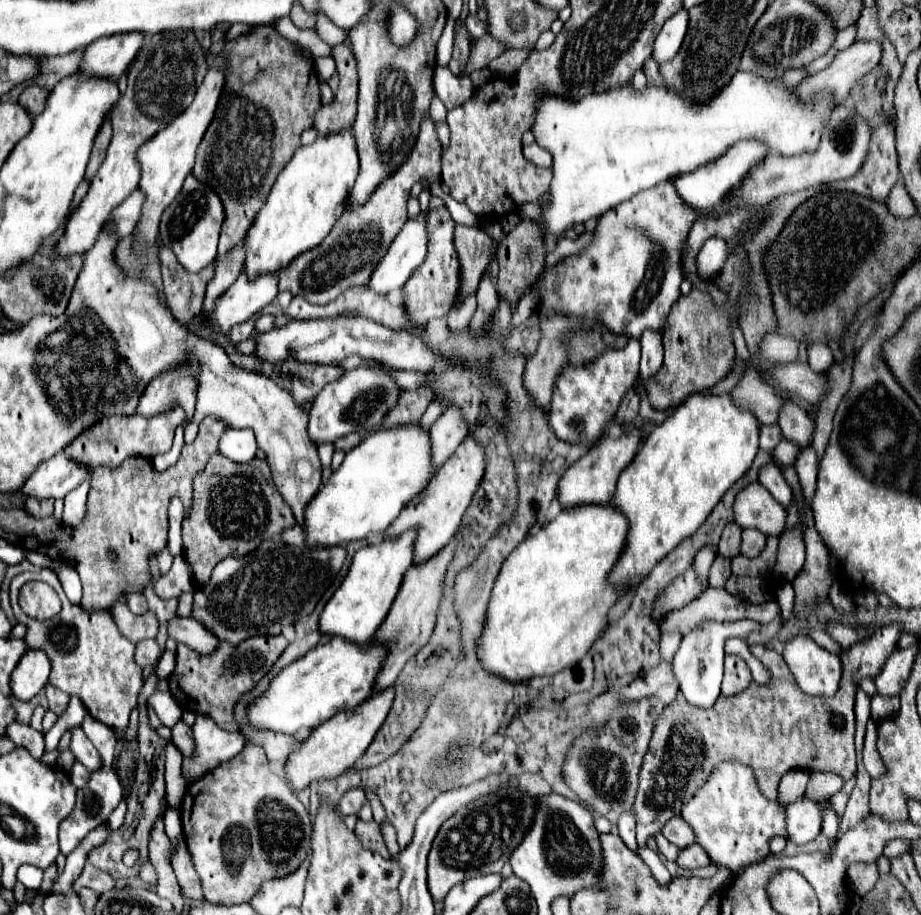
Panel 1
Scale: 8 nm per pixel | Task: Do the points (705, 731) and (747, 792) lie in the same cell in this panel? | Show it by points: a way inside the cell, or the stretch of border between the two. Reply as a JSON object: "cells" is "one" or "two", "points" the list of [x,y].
{"cells":"two","points":[[707,782],[711,774],[714,774],[715,768],[721,765],[721,762],[736,760],[753,770],[759,790],[765,795],[765,798],[774,801]]}

